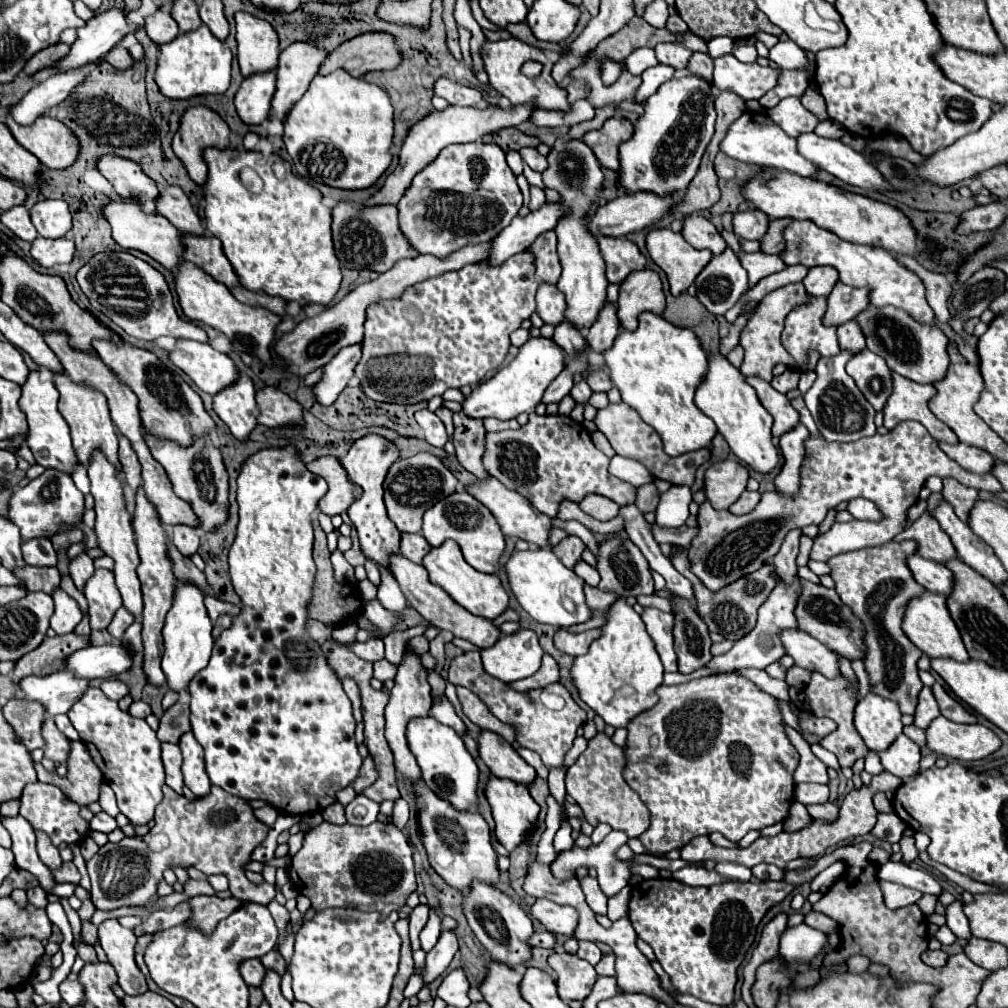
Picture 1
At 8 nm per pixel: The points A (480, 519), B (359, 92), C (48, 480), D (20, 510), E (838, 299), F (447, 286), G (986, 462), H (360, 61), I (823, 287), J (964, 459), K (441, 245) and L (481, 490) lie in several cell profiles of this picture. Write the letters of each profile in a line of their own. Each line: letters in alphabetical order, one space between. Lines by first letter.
A
B
C D
E
F
G J
H
I
K
L

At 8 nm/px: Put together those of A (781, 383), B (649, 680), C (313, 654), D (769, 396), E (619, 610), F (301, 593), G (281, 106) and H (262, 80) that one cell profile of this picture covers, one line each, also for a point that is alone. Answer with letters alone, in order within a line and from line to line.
A
B E
C F
D
G
H

